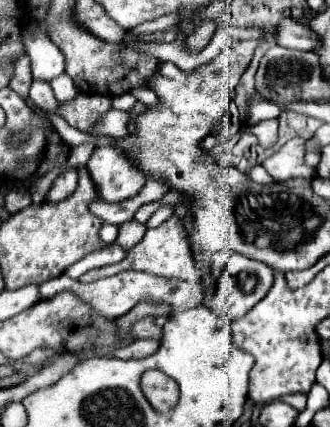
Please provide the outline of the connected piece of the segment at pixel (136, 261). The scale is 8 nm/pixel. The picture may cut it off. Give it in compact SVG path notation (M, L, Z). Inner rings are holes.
M172 215L170 219L166 219L160 227L156 229L148 229L144 239L140 243L136 243L132 249L126 251L126 257L116 263L116 265L106 265L106 267L100 267L100 269L92 269L88 273L84 273L80 277L82 283L88 283L88 281L96 281L96 279L102 279L102 277L110 277L110 275L116 275L120 271L126 271L126 269L136 269L136 271L144 271L144 273L150 273L150 275L160 275L160 277L176 277L176 279L190 279L190 277L196 277L196 265L194 265L194 259L192 259L192 251L190 251L190 241L188 241L188 233L180 221L180 217Z

